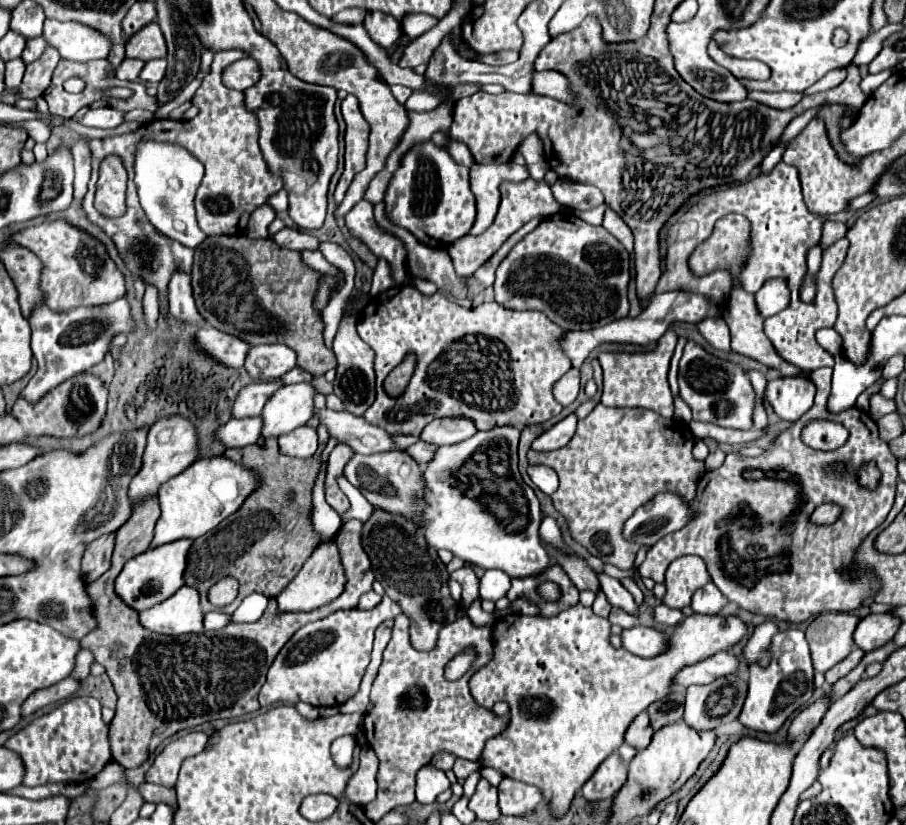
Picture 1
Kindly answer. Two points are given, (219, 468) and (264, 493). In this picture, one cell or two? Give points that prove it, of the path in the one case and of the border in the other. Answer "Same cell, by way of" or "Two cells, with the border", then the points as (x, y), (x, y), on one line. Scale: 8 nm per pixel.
Two cells, with the border (214, 528), (224, 519), (238, 511), (246, 497), (257, 485), (257, 475), (251, 469), (238, 465), (231, 459), (226, 459), (223, 456)

